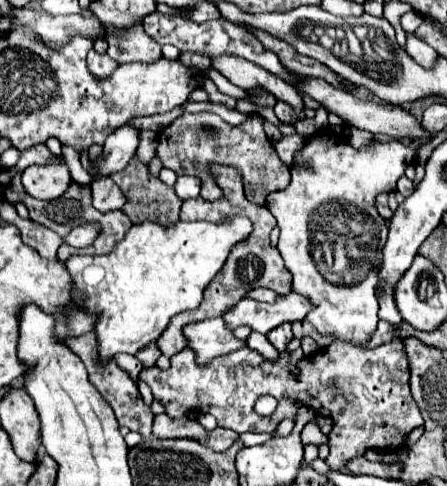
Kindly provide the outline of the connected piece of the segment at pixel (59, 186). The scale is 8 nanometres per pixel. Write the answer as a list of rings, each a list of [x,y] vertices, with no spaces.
[[[65,163],[47,165],[47,167],[27,167],[23,171],[23,185],[31,197],[37,199],[57,199],[67,191],[71,183],[71,175]]]

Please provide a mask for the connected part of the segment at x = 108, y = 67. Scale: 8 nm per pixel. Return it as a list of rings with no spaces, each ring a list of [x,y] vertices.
[[[93,49],[89,51],[87,55],[87,67],[89,67],[89,73],[97,79],[107,79],[113,75],[113,71],[117,69],[117,63],[113,59],[109,59],[109,55],[99,55],[95,53]]]

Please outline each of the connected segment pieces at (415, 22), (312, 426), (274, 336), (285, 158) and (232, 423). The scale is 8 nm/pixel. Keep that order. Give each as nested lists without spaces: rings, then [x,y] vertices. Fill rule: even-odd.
[[[409,11],[401,17],[401,27],[403,27],[405,33],[413,33],[421,23],[423,23],[423,19],[419,15],[415,15],[413,11]]]
[[[311,421],[311,423],[307,423],[307,427],[301,431],[301,441],[303,441],[305,445],[307,445],[307,443],[317,443],[317,445],[321,445],[321,443],[325,443],[325,435],[319,431],[317,423]]]
[[[283,323],[283,327],[275,327],[275,331],[269,331],[267,333],[267,339],[271,341],[271,345],[283,353],[289,345],[289,341],[293,339],[293,333],[291,333],[291,323]]]
[[[297,133],[287,136],[282,136],[281,140],[277,143],[275,150],[279,158],[291,168],[293,166],[293,157],[299,149],[303,148],[305,144],[305,137]]]
[[[397,339],[391,343],[385,343],[377,349],[361,349],[343,341],[335,341],[329,347],[321,349],[319,353],[305,357],[301,361],[301,373],[299,379],[293,379],[287,369],[289,351],[279,355],[277,361],[267,361],[261,355],[257,355],[253,349],[245,347],[239,351],[233,351],[231,355],[221,355],[209,361],[207,365],[199,365],[193,349],[185,347],[181,353],[171,357],[171,367],[167,371],[161,371],[157,367],[143,369],[139,377],[151,387],[153,397],[159,399],[165,405],[165,413],[169,417],[183,417],[189,411],[203,411],[211,413],[217,419],[219,427],[233,429],[237,433],[253,431],[253,433],[273,433],[281,419],[291,419],[291,409],[299,407],[311,407],[313,411],[325,411],[327,417],[335,421],[335,427],[341,427],[341,451],[329,453],[327,465],[331,469],[341,469],[347,465],[347,459],[353,459],[355,455],[361,455],[361,451],[367,449],[379,449],[379,451],[391,451],[397,449],[401,439],[405,439],[415,427],[421,427],[421,413],[417,403],[411,397],[409,391],[409,359],[405,355],[405,345]],[[261,395],[273,395],[277,399],[277,409],[271,417],[261,417],[255,413],[255,401]]]

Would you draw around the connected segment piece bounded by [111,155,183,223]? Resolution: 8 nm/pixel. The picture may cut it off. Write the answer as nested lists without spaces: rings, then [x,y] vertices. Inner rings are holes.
[[[137,155],[131,157],[129,165],[121,171],[121,173],[115,173],[111,175],[111,179],[121,187],[123,195],[127,197],[127,203],[123,205],[123,213],[129,215],[129,219],[133,223],[141,223],[143,219],[151,219],[151,221],[175,221],[179,219],[179,209],[181,209],[181,199],[175,195],[175,191],[171,187],[167,187],[159,177],[153,177],[147,169],[145,163],[141,163],[137,159]]]

